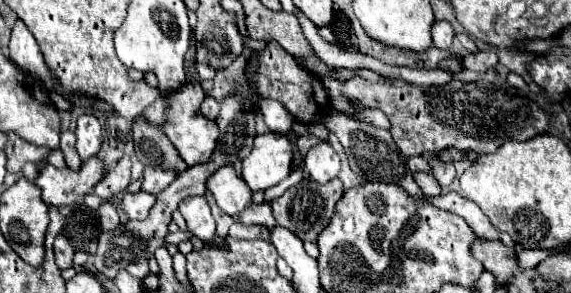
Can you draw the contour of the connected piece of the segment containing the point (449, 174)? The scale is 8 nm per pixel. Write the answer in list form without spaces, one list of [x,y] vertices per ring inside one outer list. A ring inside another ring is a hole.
[[[424,153],[422,157],[430,161],[430,165],[432,165],[432,169],[434,169],[434,177],[438,179],[438,183],[440,183],[444,189],[450,187],[450,183],[452,183],[454,177],[456,177],[454,165],[452,165],[452,163],[442,163],[442,161],[438,161],[432,153]]]

